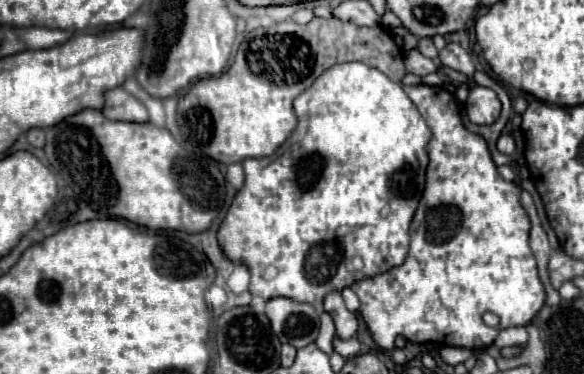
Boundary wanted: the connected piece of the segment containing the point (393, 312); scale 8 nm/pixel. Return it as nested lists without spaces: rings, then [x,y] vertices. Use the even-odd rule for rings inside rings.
[[[404,85],[404,91],[432,129],[432,139],[428,143],[430,163],[426,169],[426,189],[410,223],[410,251],[402,265],[354,281],[352,291],[360,299],[360,315],[366,321],[372,339],[382,349],[392,351],[398,335],[412,343],[436,341],[452,347],[486,349],[502,329],[528,325],[544,305],[544,285],[538,279],[536,261],[528,243],[530,217],[520,203],[520,187],[498,175],[484,137],[464,129],[456,97],[446,89],[428,85]],[[486,311],[500,317],[498,327],[486,327],[482,323]]]

